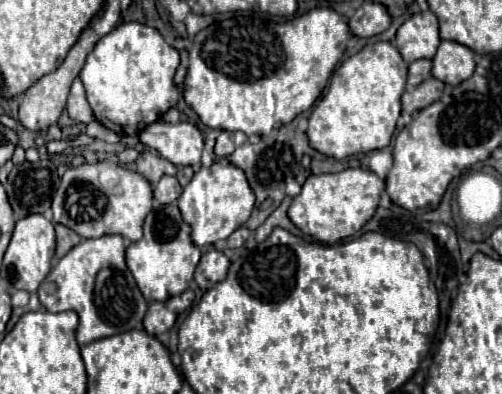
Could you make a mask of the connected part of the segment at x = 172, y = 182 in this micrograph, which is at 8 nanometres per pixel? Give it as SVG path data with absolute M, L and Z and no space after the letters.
M164 175L156 185L154 185L154 199L162 205L168 205L168 203L174 203L182 193L182 187L178 183L176 177L168 177Z

